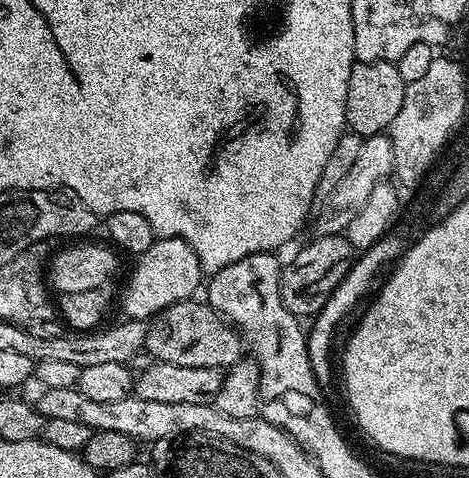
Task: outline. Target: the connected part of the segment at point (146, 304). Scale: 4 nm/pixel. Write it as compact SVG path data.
M155 238L150 248L143 255L137 256L133 263L134 268L126 279L126 288L120 291L121 314L127 319L153 320L172 304L191 298L195 294L194 290L198 286L199 290L204 283L200 257L192 253L183 239Z

